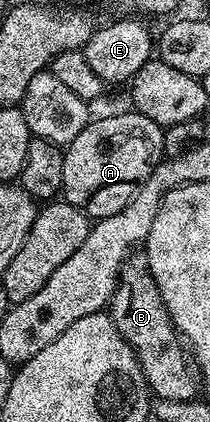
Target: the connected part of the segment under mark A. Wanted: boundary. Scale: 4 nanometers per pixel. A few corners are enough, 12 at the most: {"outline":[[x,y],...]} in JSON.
{"outline":[[92,119],[63,149],[62,200],[117,215],[164,160],[164,126]]}

